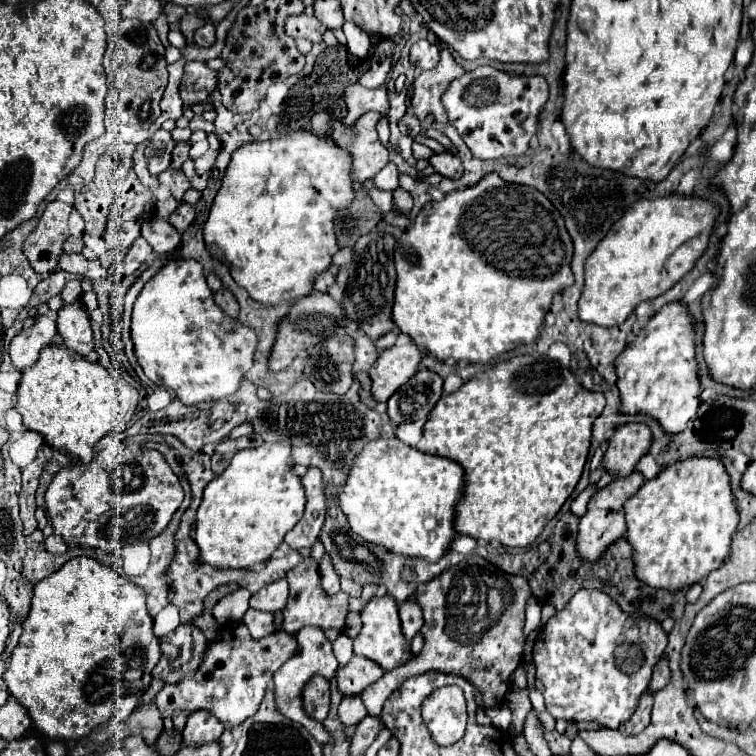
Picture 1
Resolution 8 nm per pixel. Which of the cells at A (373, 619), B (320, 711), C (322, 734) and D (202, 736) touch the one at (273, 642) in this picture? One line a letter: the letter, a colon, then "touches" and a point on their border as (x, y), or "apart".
A: apart
B: apart
C: touches (286, 660)
D: touches (212, 713)

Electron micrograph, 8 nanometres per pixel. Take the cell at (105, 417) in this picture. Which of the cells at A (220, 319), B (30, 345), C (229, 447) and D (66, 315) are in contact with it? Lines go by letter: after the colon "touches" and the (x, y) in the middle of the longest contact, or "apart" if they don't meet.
A: apart
B: touches (37, 358)
C: apart
D: touches (74, 350)

